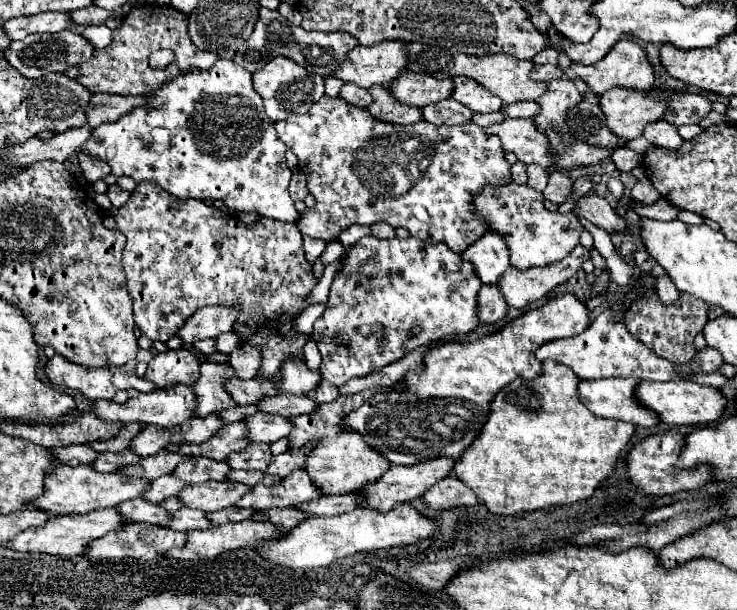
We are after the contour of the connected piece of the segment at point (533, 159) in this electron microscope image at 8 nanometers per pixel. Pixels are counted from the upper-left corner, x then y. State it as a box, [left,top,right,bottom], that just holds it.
[484,119,554,171]

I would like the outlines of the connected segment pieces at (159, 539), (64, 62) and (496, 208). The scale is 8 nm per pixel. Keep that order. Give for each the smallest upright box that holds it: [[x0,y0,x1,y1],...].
[[82,523,186,561],[2,31,94,79],[472,183,584,271]]

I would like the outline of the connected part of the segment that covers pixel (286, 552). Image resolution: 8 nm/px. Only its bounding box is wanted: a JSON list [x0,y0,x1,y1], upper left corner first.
[256,503,434,569]

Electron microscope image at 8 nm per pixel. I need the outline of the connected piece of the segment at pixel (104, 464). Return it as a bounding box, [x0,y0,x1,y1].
[92,449,138,473]

